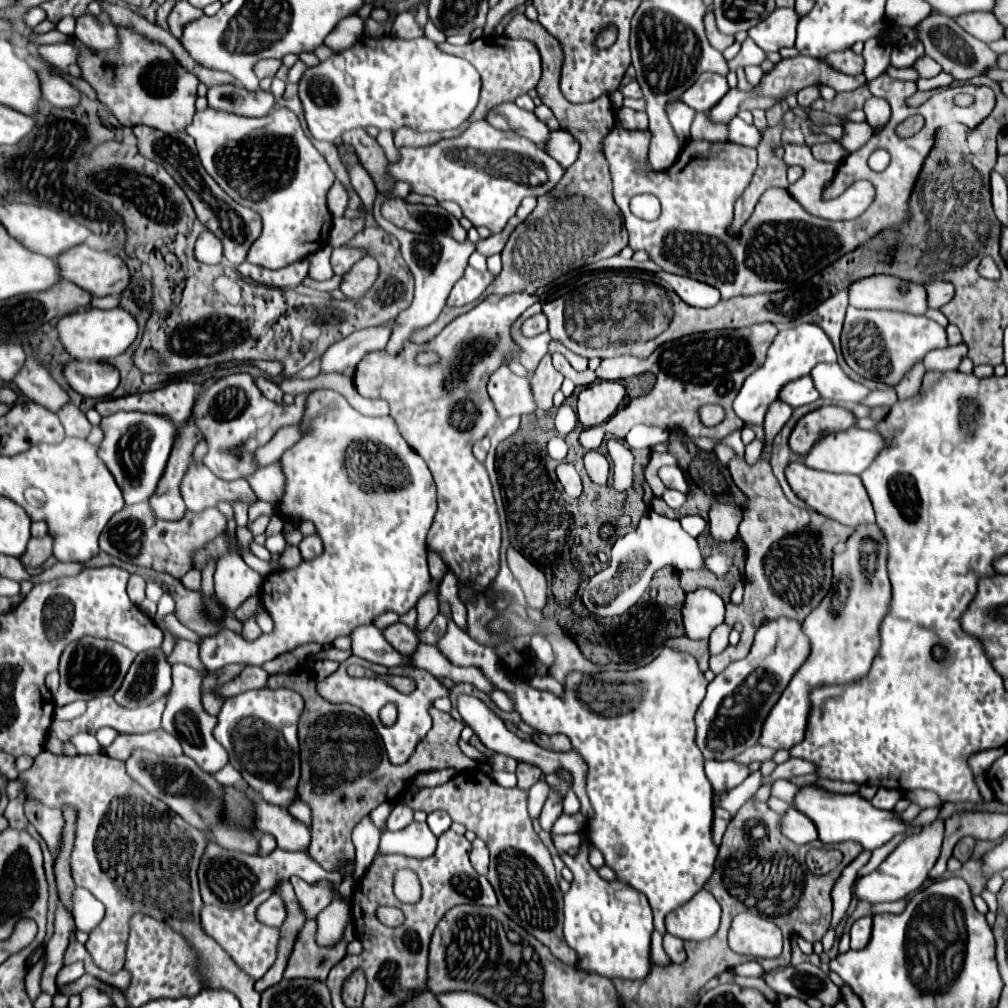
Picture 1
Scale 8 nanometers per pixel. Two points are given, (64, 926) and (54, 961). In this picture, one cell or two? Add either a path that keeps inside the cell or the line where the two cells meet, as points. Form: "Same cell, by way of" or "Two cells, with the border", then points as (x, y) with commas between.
Same cell, by way of (60, 944)

